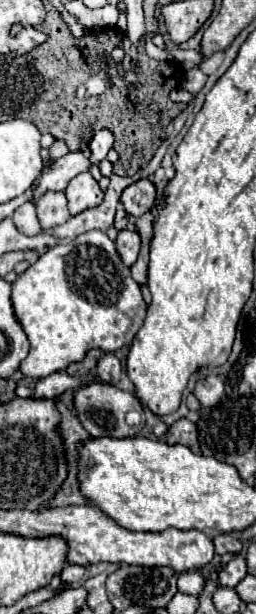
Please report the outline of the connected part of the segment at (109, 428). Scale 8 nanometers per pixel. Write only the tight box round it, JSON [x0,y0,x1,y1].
[74,382,144,438]

